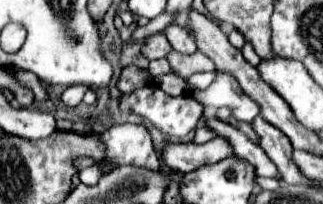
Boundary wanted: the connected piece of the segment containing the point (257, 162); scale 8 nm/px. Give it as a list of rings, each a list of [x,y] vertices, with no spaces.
[[[209,118],[207,120],[207,126],[211,130],[215,130],[217,136],[227,138],[227,142],[233,146],[235,154],[239,158],[247,160],[255,168],[255,174],[257,176],[269,176],[269,178],[275,178],[275,180],[281,182],[281,174],[279,174],[277,166],[269,160],[269,156],[257,144],[253,144],[245,134],[241,134],[235,126],[231,126],[227,122],[221,122],[217,118]]]

